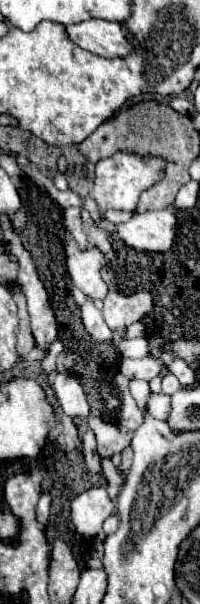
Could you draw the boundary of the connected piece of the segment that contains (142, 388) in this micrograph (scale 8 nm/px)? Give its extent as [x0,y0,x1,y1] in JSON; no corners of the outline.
[129,379,149,409]

